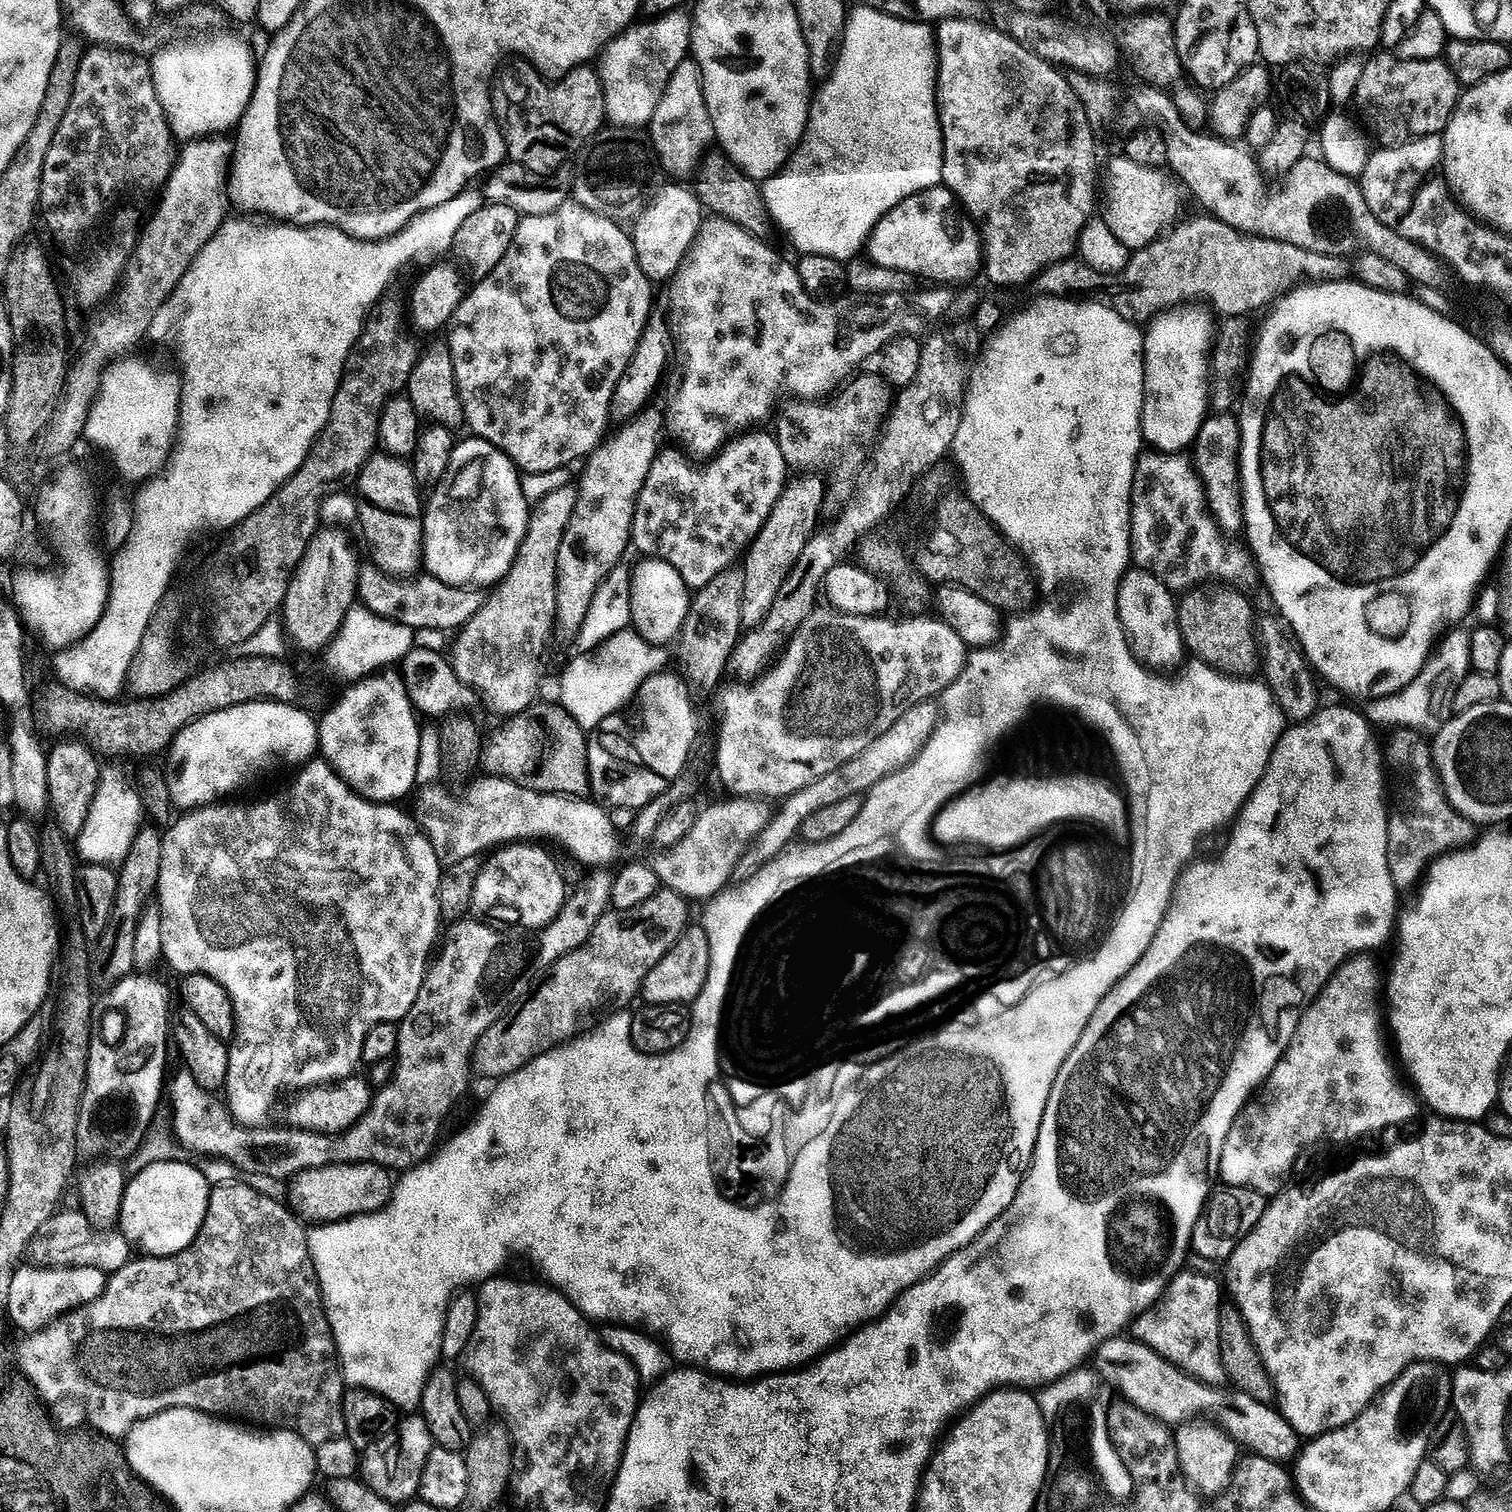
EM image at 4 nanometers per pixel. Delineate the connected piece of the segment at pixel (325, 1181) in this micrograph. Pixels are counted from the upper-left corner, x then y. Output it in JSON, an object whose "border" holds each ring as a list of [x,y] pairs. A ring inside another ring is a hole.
{"border":[[[330,1162],[322,1167],[309,1167],[296,1174],[288,1188],[289,1207],[303,1221],[314,1220],[313,1223],[339,1223],[351,1216],[363,1215],[365,1212],[380,1211],[391,1200],[394,1187],[393,1177],[387,1169],[376,1164],[359,1162],[360,1164],[344,1164],[345,1162]]]}

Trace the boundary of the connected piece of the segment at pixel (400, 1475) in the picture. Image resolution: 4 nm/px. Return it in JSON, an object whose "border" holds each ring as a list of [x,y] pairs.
{"border":[[[405,1415],[390,1434],[363,1449],[358,1471],[362,1483],[393,1506],[409,1503],[419,1493],[422,1470],[426,1470],[426,1458],[430,1458],[433,1447],[430,1426],[426,1426],[423,1415]]]}

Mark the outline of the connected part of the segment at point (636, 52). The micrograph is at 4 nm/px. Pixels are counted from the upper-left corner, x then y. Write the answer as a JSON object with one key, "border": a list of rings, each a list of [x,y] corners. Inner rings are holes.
{"border":[[[677,10],[668,13],[666,18],[653,19],[653,24],[637,23],[603,45],[598,56],[602,112],[612,119],[615,127],[636,130],[632,128],[651,121],[672,72],[685,63],[690,48],[692,24],[683,14],[683,11]]]}

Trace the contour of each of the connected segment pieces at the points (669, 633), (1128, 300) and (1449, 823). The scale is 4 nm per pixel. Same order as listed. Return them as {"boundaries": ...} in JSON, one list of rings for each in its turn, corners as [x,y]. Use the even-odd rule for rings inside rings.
{"boundaries":[[[[655,558],[642,560],[641,564],[633,570],[632,584],[630,583],[631,623],[634,625],[634,631],[647,644],[653,646],[665,646],[664,644],[670,642],[672,644],[683,630],[683,624],[691,610],[693,597],[690,595],[690,589],[686,586],[682,574],[678,574],[674,566]]],[[[1204,215],[1190,224],[1177,223],[1152,244],[1133,251],[1128,265],[1120,273],[1099,273],[1079,258],[1055,264],[1038,278],[1038,284],[1044,287],[1043,295],[1083,298],[1105,304],[1130,323],[1144,326],[1161,312],[1198,296],[1210,300],[1217,308],[1215,311],[1220,311],[1224,318],[1241,318],[1247,312],[1267,309],[1285,294],[1299,289],[1305,281],[1332,282],[1343,277],[1340,276],[1344,272],[1340,265],[1343,263],[1339,259],[1310,254],[1280,240],[1251,240],[1248,236],[1239,236],[1230,225]]],[[[1396,730],[1391,735],[1388,748],[1386,744],[1386,768],[1390,773],[1391,787],[1392,784],[1396,787],[1396,804],[1400,809],[1397,812],[1395,809],[1388,818],[1388,865],[1397,889],[1404,890],[1414,887],[1416,883],[1419,885],[1422,874],[1429,871],[1433,862],[1467,849],[1473,843],[1471,840],[1475,838],[1478,828],[1465,816],[1458,814],[1458,810],[1454,810],[1448,801],[1444,783],[1440,781],[1440,773],[1436,770],[1436,761],[1432,759],[1432,744],[1424,741],[1425,737],[1416,730]]]]}

